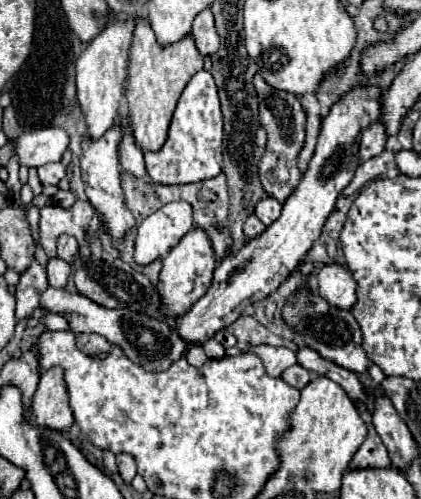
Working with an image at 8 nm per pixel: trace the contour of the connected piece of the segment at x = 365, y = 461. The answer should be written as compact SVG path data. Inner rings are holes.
M357 404L357 408L359 408L361 418L367 424L369 434L367 434L367 440L361 444L361 448L355 452L349 466L351 468L387 468L387 466L391 466L387 448L383 446L379 434L375 432L375 426L371 424L371 414L367 412L367 408L363 404Z

